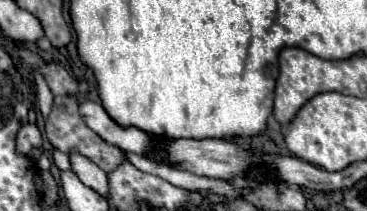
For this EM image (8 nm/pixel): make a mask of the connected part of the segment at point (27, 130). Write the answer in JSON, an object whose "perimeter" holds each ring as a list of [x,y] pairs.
{"perimeter":[[[36,123],[22,125],[22,129],[18,131],[18,137],[16,137],[16,149],[20,151],[20,155],[28,155],[32,149],[44,149],[42,135],[40,135],[40,129],[36,127]]]}

